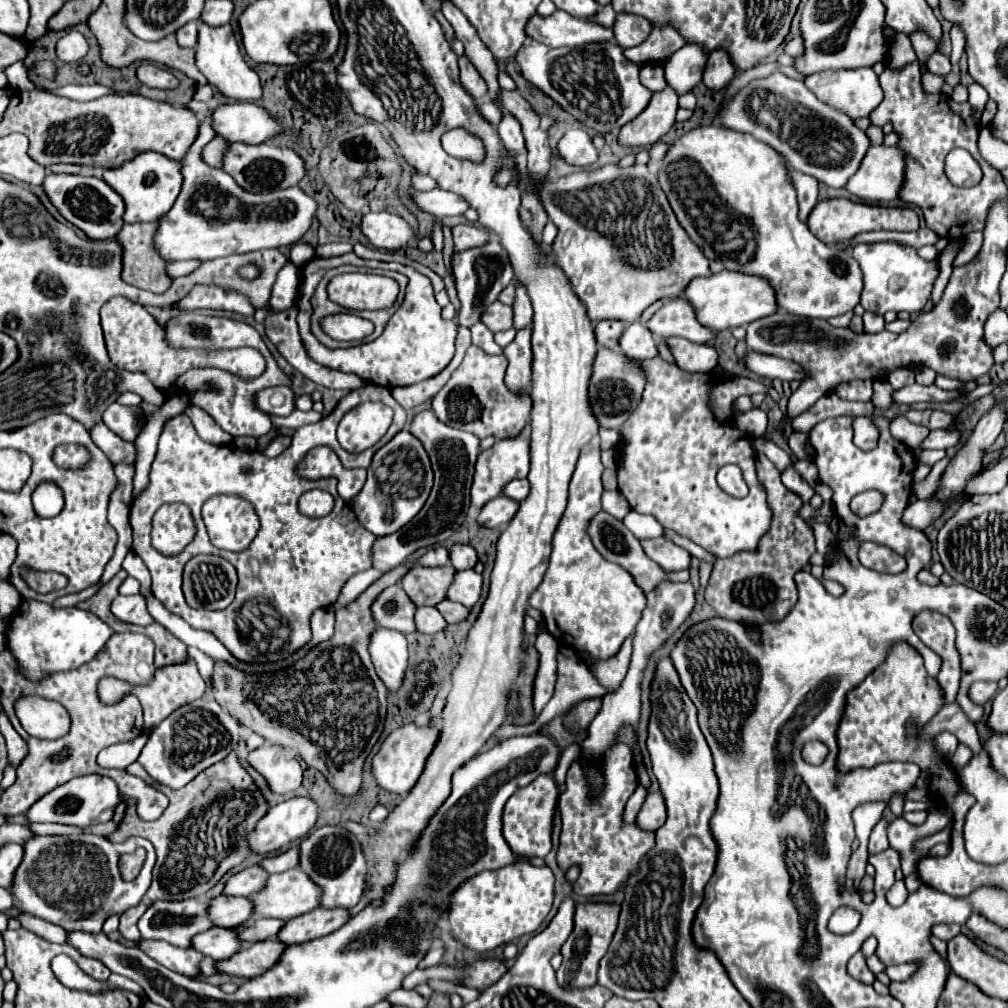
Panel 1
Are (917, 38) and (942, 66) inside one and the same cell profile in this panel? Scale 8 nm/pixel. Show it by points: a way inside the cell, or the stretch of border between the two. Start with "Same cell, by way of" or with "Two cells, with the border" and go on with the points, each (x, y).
Two cells, with the border (926, 66), (927, 58), (931, 56), (931, 52), (937, 50)

